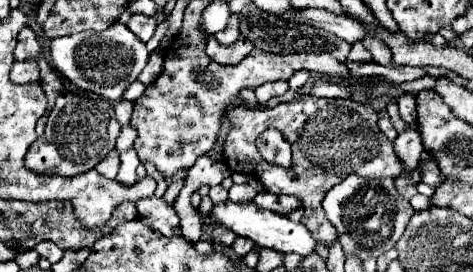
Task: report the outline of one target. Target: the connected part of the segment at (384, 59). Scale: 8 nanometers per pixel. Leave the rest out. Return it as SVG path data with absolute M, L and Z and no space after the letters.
M369 36L369 38L363 40L363 44L365 44L365 48L371 52L373 62L377 62L377 64L381 64L381 66L387 66L387 68L395 68L395 62L393 62L393 58L391 58L391 50L389 50L381 40Z

